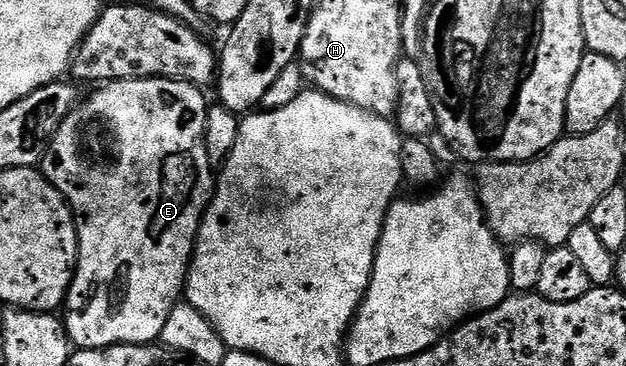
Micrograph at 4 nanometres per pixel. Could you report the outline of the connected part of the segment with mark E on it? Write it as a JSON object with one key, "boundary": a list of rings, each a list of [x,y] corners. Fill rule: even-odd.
{"boundary":[[[145,77],[133,78],[124,81],[109,81],[100,84],[95,90],[96,93],[82,103],[76,104],[71,110],[68,117],[64,117],[54,130],[51,144],[47,146],[47,154],[43,156],[41,162],[41,172],[44,177],[50,181],[51,185],[70,205],[72,213],[75,214],[75,228],[79,230],[79,262],[75,265],[75,277],[71,281],[71,286],[67,292],[67,300],[65,302],[65,310],[67,309],[67,317],[65,316],[65,324],[67,326],[67,336],[71,339],[71,344],[75,349],[107,349],[111,345],[149,345],[159,341],[161,335],[161,327],[165,327],[165,319],[169,319],[169,311],[173,311],[175,305],[180,304],[181,298],[185,293],[187,284],[187,270],[191,267],[191,254],[195,252],[195,238],[199,235],[199,225],[203,221],[203,217],[207,214],[207,209],[211,205],[211,194],[215,192],[217,184],[216,174],[213,172],[213,166],[207,152],[203,146],[203,132],[205,131],[205,119],[207,118],[207,110],[209,101],[203,98],[204,90],[197,85],[190,85],[184,81],[170,81],[164,77]]]}

